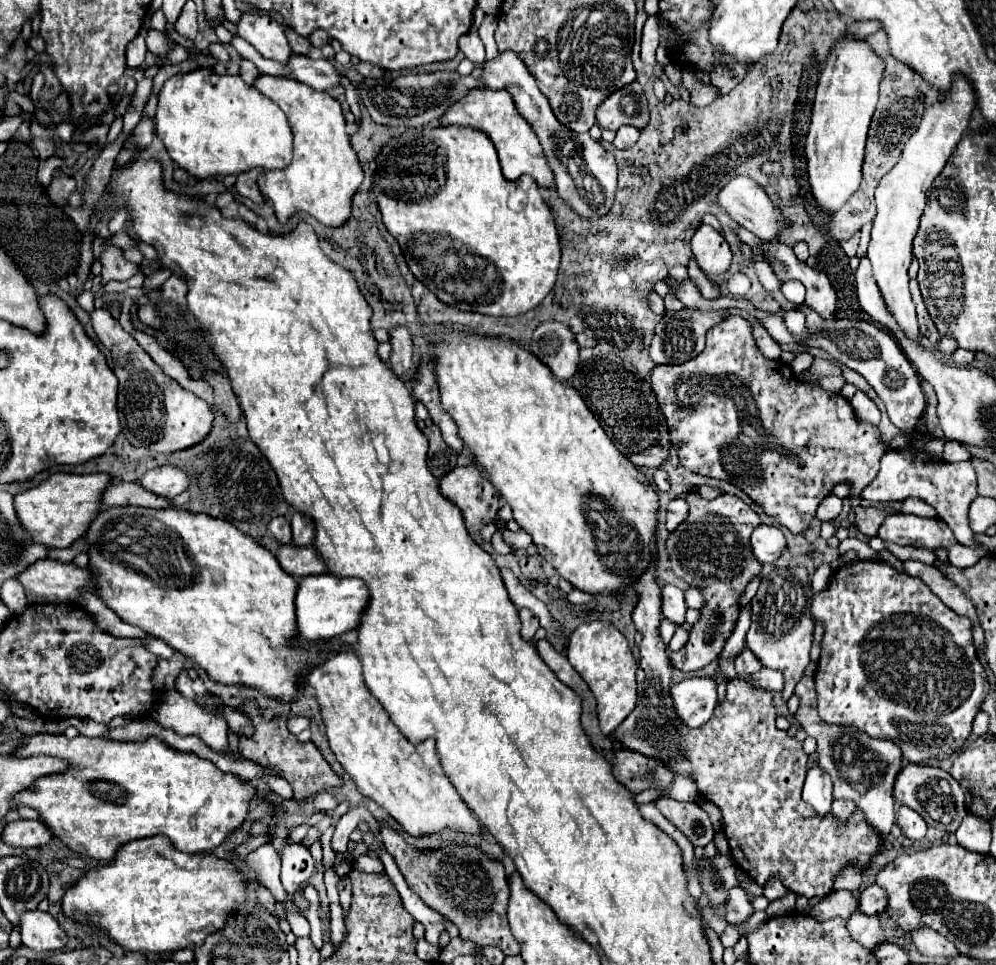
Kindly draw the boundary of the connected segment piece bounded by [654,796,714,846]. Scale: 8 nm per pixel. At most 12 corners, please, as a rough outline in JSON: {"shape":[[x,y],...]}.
{"shape":[[668,796],[654,804],[694,846],[712,840],[698,804]]}

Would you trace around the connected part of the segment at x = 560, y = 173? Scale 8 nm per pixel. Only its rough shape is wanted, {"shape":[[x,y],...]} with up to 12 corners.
{"shape":[[500,52],[482,82],[508,90],[536,132],[564,202],[608,212],[614,156],[562,126],[526,64]]}

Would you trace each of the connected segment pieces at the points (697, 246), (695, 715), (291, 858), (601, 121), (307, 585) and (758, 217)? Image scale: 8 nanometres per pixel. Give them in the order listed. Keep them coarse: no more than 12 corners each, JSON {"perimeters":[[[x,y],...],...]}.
{"perimeters":[[[698,226],[692,254],[710,274],[728,272],[732,252],[718,230]],[[690,678],[672,686],[674,712],[698,728],[716,708],[716,682]],[[286,810],[278,818],[272,846],[282,856],[282,884],[288,892],[308,882],[316,860],[302,844],[288,842]],[[632,82],[596,110],[596,124],[644,128],[648,104]],[[306,576],[294,644],[340,636],[368,604],[358,578]],[[738,176],[716,202],[762,240],[784,228],[780,210],[752,178]]]}

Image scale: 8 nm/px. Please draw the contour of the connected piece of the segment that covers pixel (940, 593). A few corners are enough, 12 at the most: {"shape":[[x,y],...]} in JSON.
{"shape":[[916,560],[902,562],[904,572],[922,578],[946,606],[978,622],[978,612],[938,568]]}

